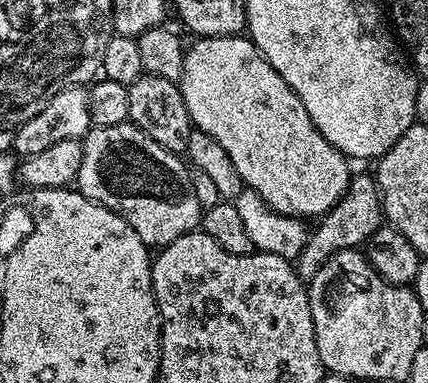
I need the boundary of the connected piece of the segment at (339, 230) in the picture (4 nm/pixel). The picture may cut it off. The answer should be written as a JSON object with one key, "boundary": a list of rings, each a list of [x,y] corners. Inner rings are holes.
{"boundary":[[[372,174],[357,175],[350,178],[347,189],[343,197],[336,205],[320,216],[321,223],[316,228],[312,228],[309,240],[305,242],[305,248],[295,260],[298,275],[302,280],[308,279],[337,251],[342,251],[348,247],[357,249],[368,244],[369,238],[383,226],[383,212],[381,209],[381,190],[377,188],[377,180]]]}

